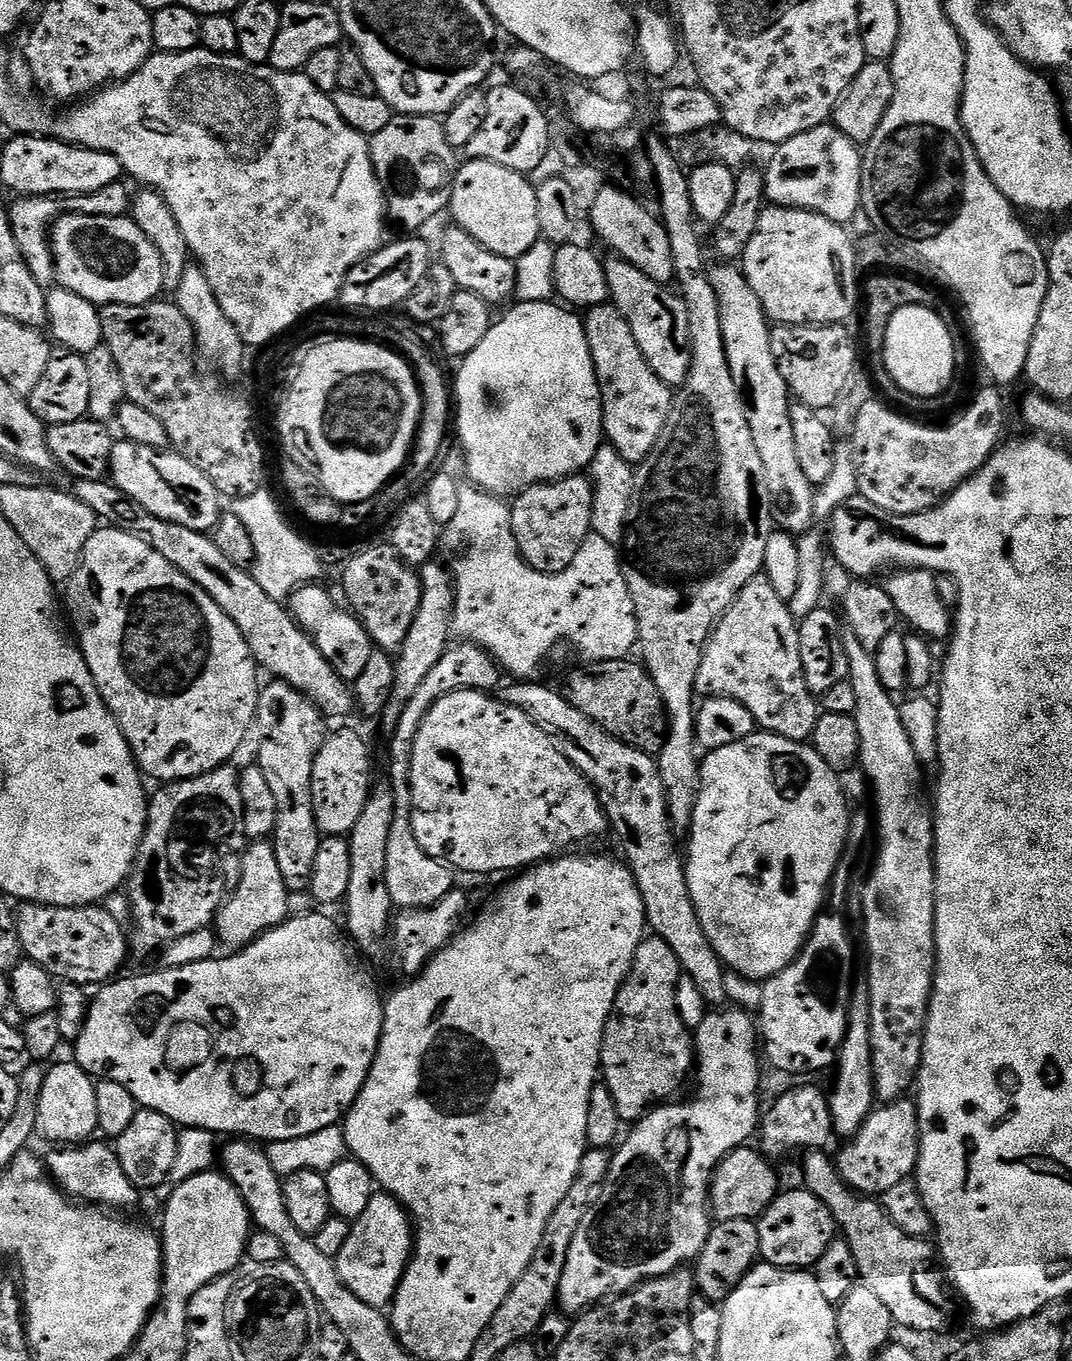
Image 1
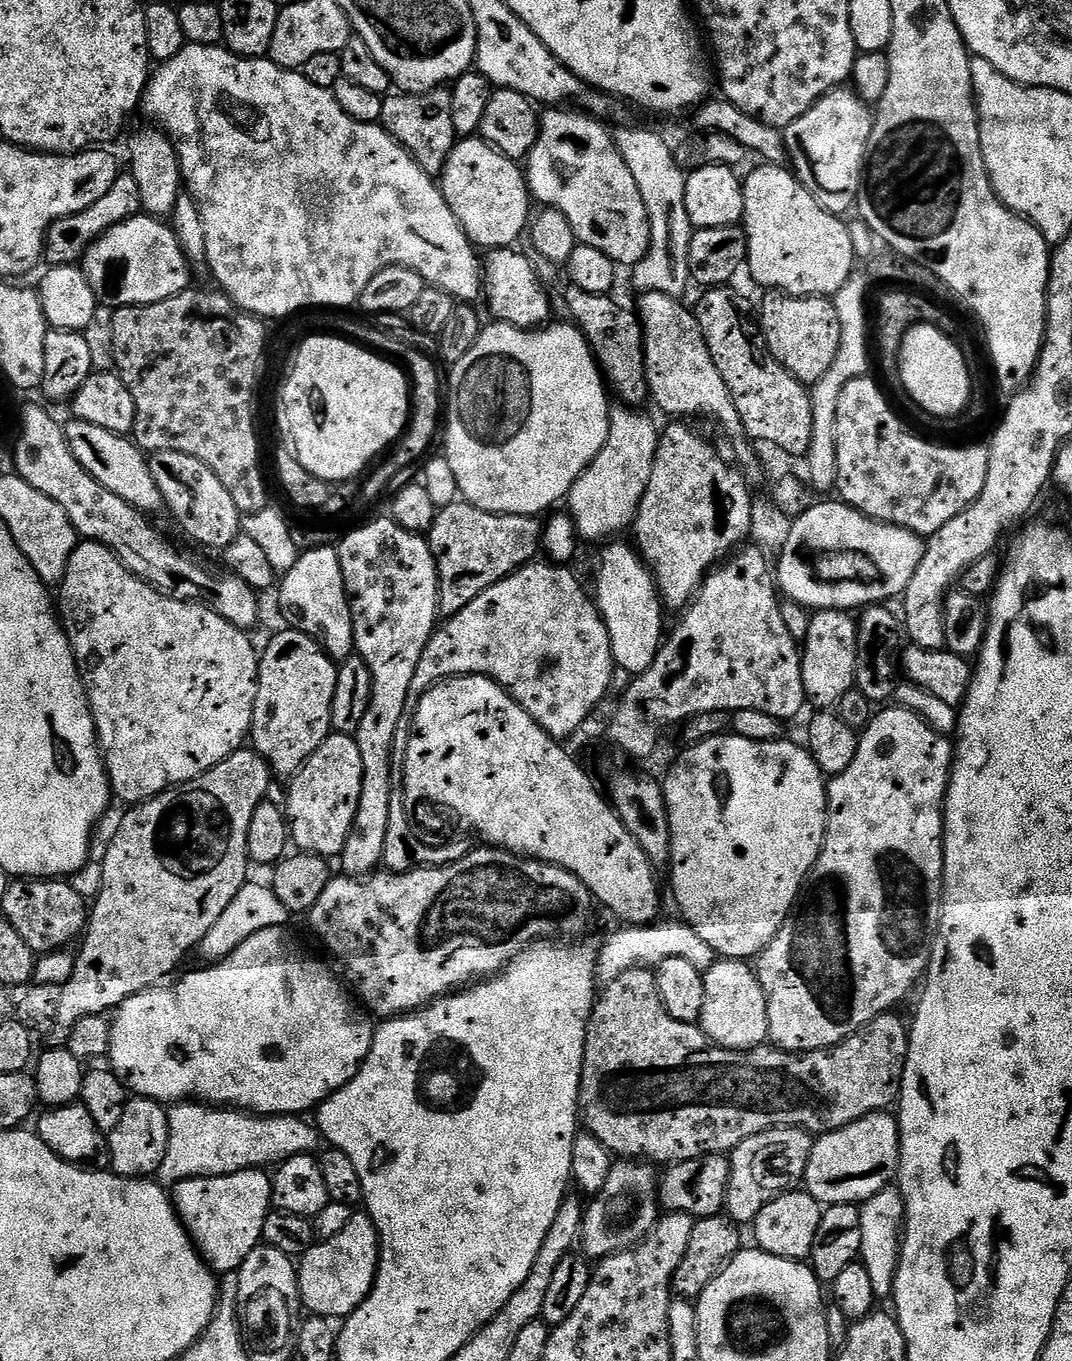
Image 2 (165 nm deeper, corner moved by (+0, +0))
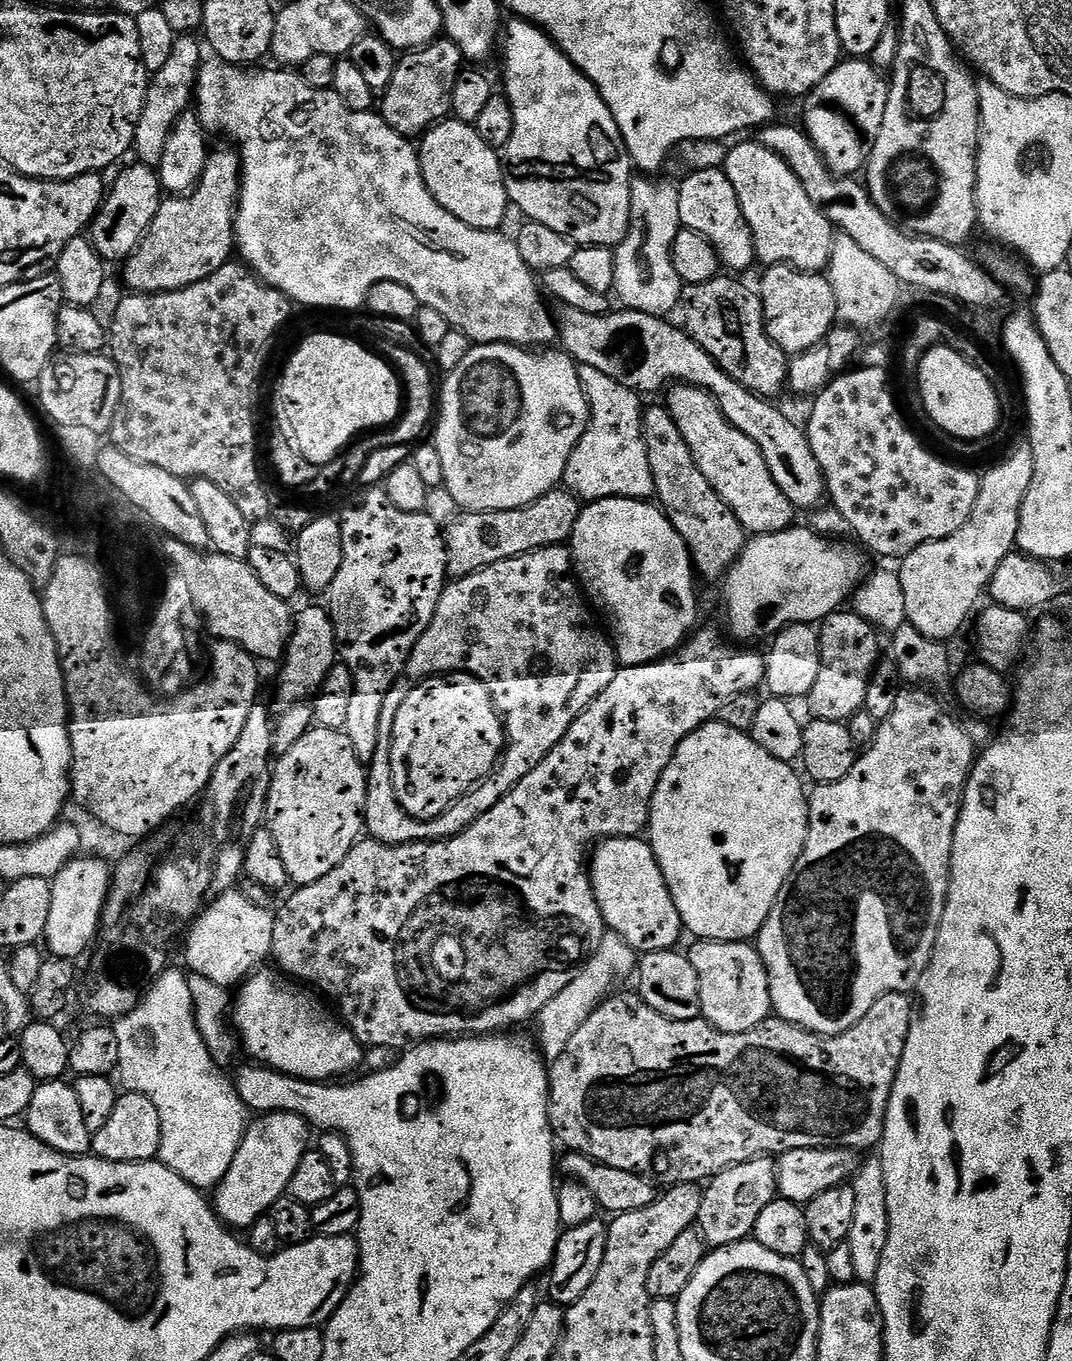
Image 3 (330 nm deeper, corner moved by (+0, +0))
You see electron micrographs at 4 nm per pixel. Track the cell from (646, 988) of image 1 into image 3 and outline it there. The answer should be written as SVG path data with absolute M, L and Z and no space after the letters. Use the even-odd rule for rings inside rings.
M902 992L886 994L878 998L878 1002L870 1006L870 1014L866 1014L866 1018L862 1018L862 1022L858 1022L850 1030L837 1036L819 1036L817 1032L799 1028L779 1018L769 1018L754 1030L746 1030L742 1034L726 1034L703 1018L699 1020L666 1018L658 1014L658 1010L651 1008L638 994L632 996L613 994L596 1007L590 1018L582 1022L582 1026L578 1026L574 1038L570 1038L564 1053L557 1060L551 1061L548 1080L548 1117L552 1123L552 1135L567 1151L580 1152L583 1156L595 1160L597 1164L614 1166L614 1170L630 1170L630 1174L646 1176L653 1182L659 1182L661 1185L664 1183L664 1186L700 1184L742 1162L750 1162L759 1156L775 1157L790 1150L875 1149L884 1136L886 1110L890 1102L894 1078L898 1074L898 1066L902 1062L902 1050L906 1050L906 1038L910 1034L910 1026L914 1019L914 1004L912 1008L908 999L909 997Z

